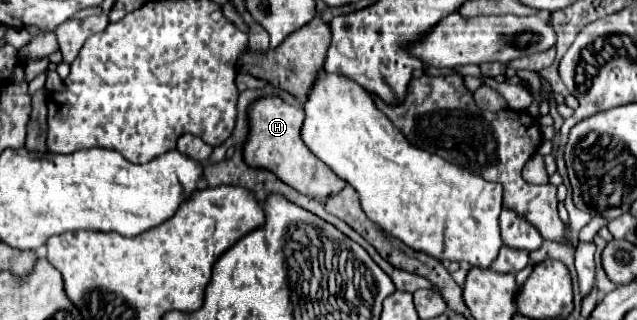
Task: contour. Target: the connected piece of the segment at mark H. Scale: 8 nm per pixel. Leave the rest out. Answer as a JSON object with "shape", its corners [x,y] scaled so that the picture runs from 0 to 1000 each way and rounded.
{"shape":[[[427,297],[402,316],[389,353],[392,353],[392,422],[389,453],[383,453],[383,503],[430,534],[440,559],[446,559],[446,572],[465,584],[465,597],[502,628],[512,628],[515,616],[527,609],[537,584],[543,584],[540,559],[527,553],[518,522],[509,522],[509,509],[502,509],[502,497],[496,497],[496,484],[490,484],[490,472],[477,453],[471,428],[471,403],[477,384],[474,334],[455,328],[440,303]]]}

